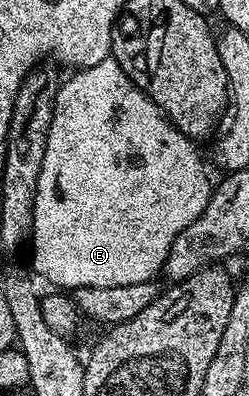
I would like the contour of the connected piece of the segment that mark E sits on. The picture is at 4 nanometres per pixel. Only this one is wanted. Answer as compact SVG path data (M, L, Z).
M109 56L102 63L94 63L94 67L89 69L82 69L71 74L73 77L61 84L59 91L56 93L56 106L54 107L54 115L52 122L48 128L48 138L46 139L46 155L42 159L42 171L38 175L38 187L36 188L36 198L34 199L34 227L32 228L32 236L30 238L30 249L32 245L32 269L31 272L37 278L45 277L49 281L49 286L59 287L64 291L71 291L78 287L122 287L126 283L142 283L143 281L150 281L155 278L157 274L163 270L166 263L166 255L170 251L170 247L174 243L174 239L178 239L178 235L182 231L186 231L186 227L190 227L190 223L194 223L194 219L198 219L198 215L202 215L202 211L208 202L208 194L210 192L210 181L204 178L204 165L200 162L200 153L197 146L194 144L192 138L188 137L182 131L178 131L173 127L172 122L161 113L158 106L156 106L151 99L146 96L139 87L126 75L126 71L122 71L122 67L116 62L116 58Z

